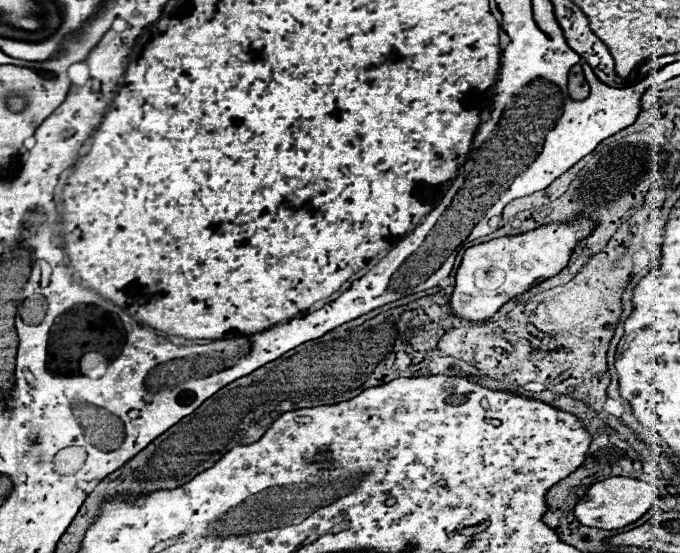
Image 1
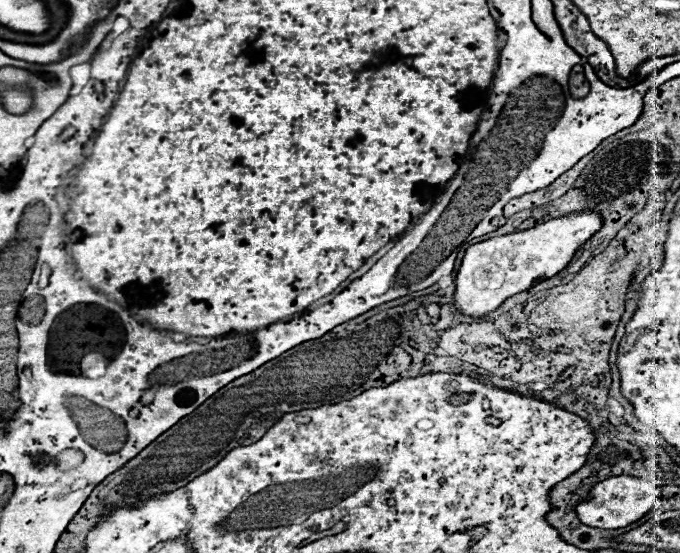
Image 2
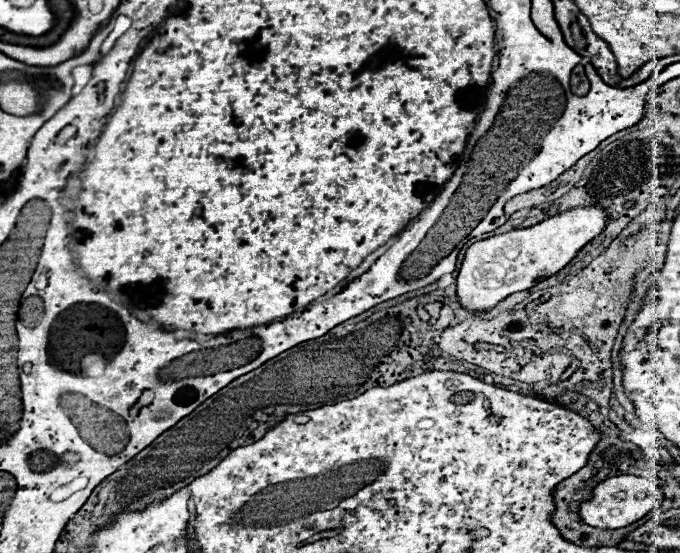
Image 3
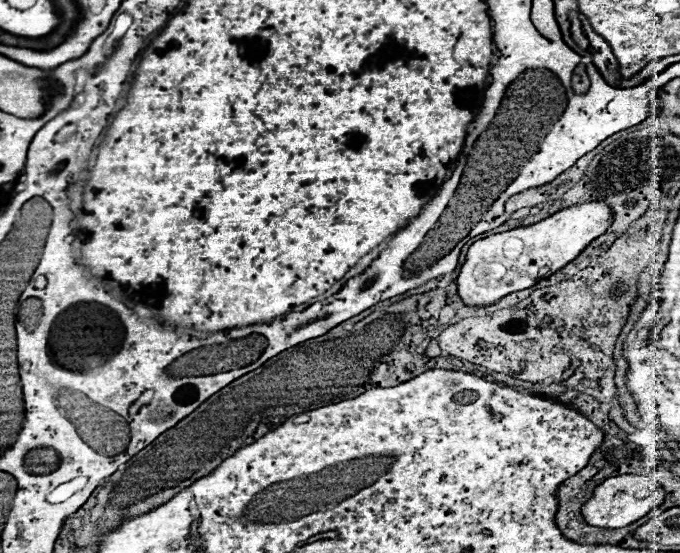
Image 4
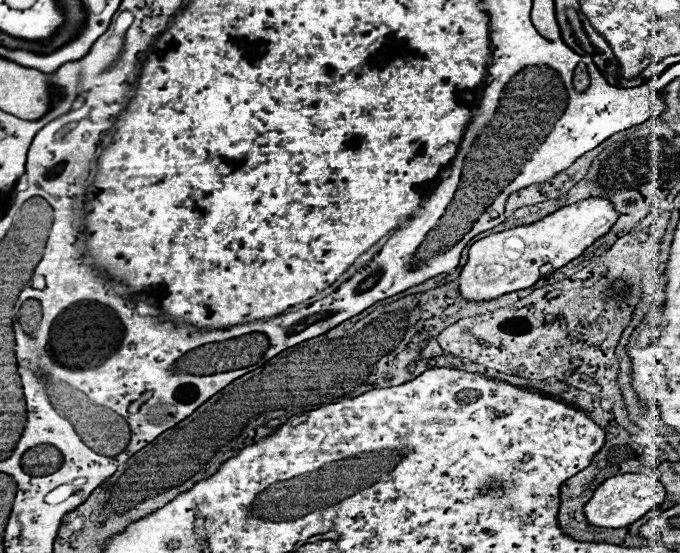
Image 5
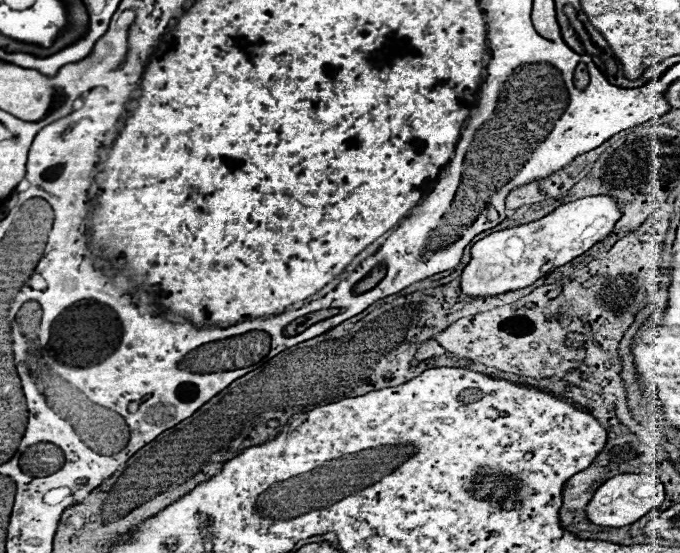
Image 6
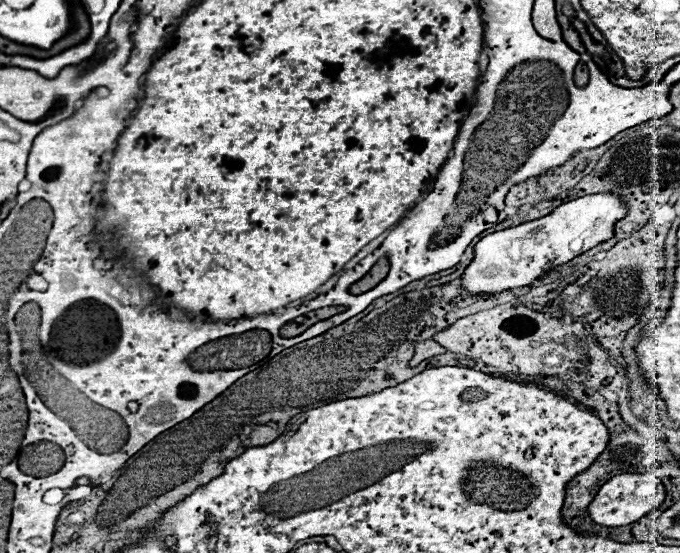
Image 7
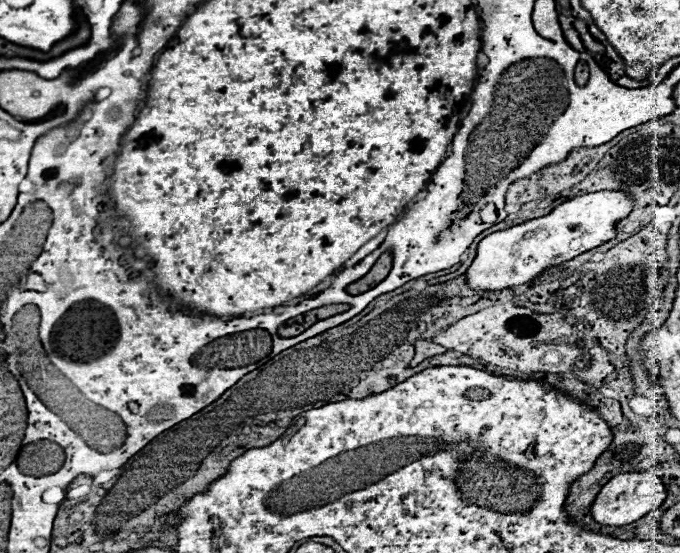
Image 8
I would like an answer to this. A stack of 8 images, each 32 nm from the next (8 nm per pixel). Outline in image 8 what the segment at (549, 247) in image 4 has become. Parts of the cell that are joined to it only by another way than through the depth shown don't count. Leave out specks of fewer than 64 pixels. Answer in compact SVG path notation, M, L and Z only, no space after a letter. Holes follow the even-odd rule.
M600 190L576 196L556 206L548 216L528 220L508 230L494 232L478 244L478 254L466 272L470 288L502 290L518 284L528 284L544 268L568 262L582 252L588 252L616 238L616 224L630 216L634 198L622 190Z

